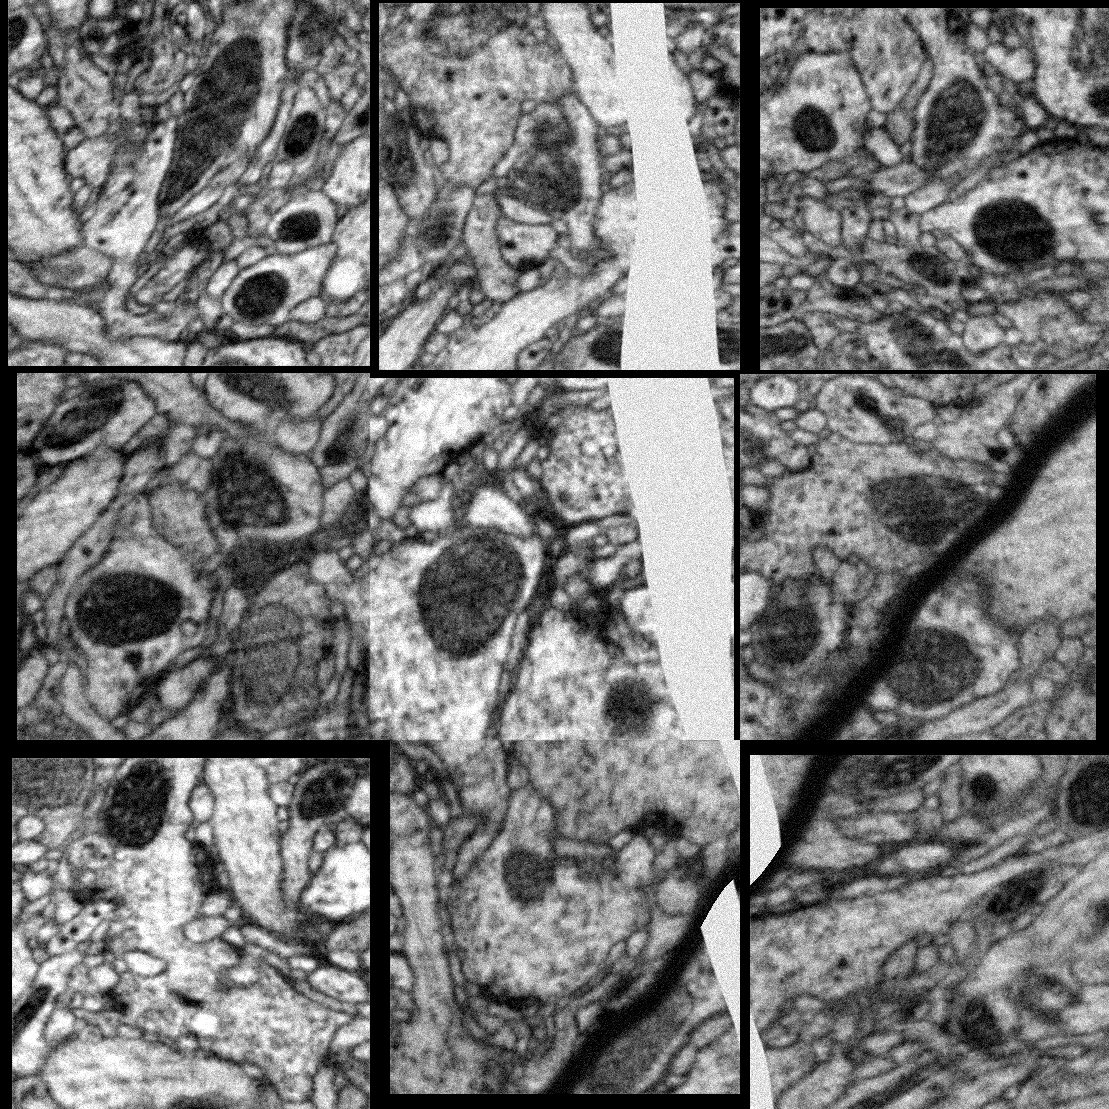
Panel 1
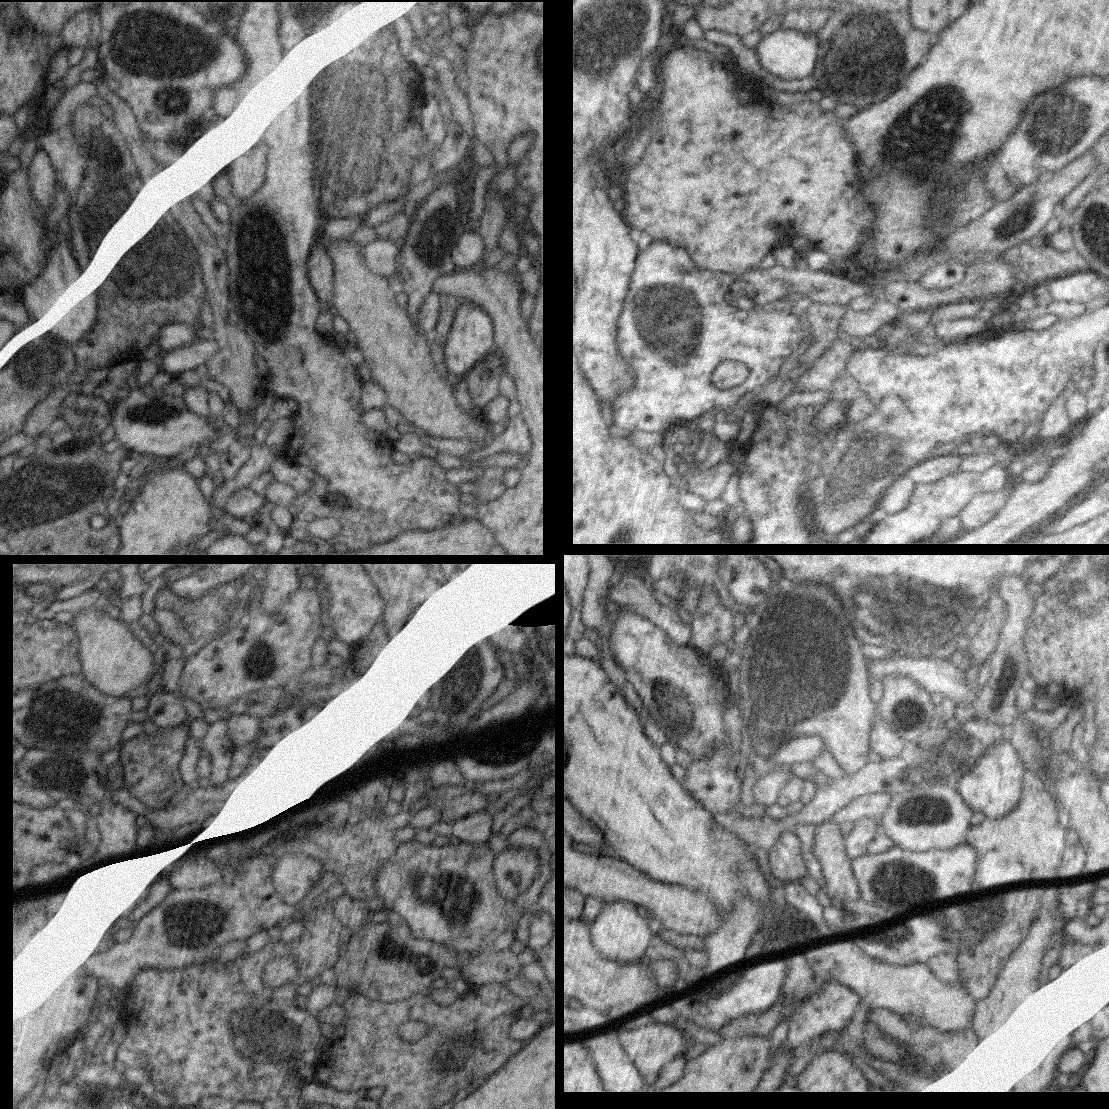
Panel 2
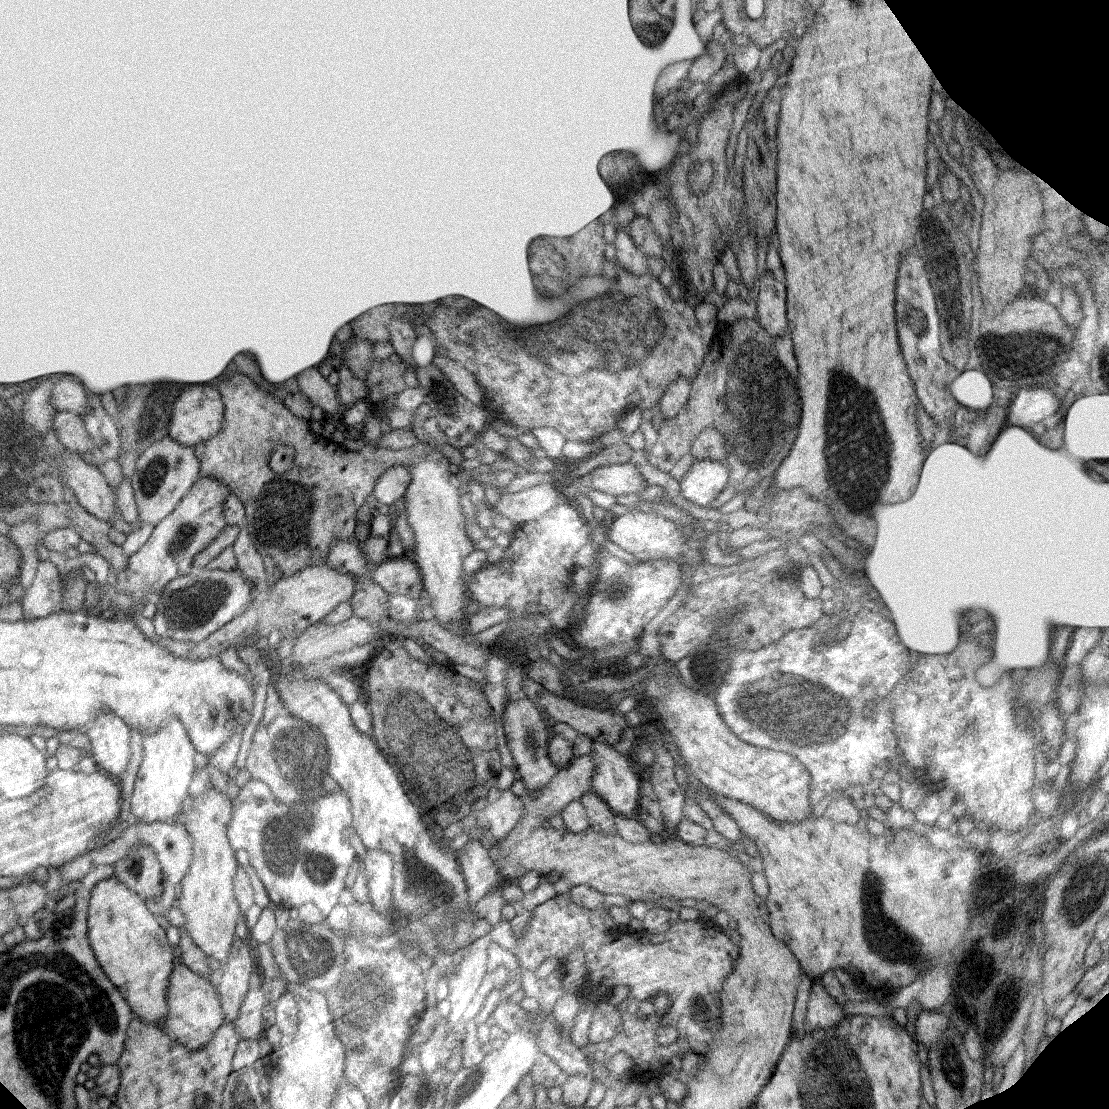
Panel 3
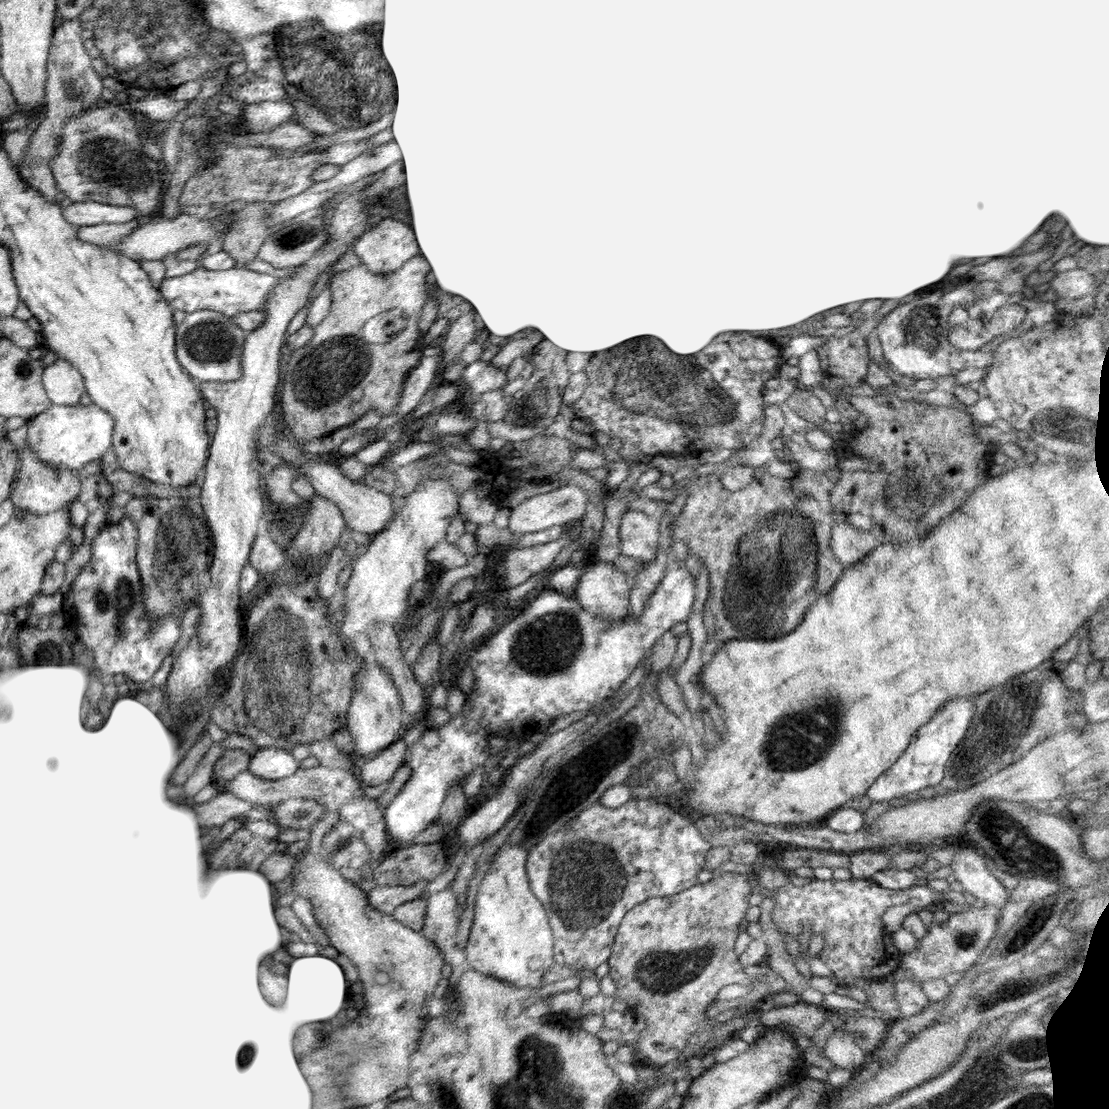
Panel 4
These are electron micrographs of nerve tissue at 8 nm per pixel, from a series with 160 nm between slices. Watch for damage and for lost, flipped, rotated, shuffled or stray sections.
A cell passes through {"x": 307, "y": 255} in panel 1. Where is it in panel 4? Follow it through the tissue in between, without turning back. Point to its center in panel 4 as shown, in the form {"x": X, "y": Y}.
{"x": 237, "y": 291}

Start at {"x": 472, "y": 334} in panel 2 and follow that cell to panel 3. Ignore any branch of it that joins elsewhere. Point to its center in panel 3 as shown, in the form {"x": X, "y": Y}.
{"x": 617, "y": 783}

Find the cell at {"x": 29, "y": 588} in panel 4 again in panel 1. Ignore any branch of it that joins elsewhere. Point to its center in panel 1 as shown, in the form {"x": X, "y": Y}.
{"x": 48, "y": 527}

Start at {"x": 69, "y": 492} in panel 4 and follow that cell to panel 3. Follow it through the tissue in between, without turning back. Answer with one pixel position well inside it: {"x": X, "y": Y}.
{"x": 174, "y": 843}

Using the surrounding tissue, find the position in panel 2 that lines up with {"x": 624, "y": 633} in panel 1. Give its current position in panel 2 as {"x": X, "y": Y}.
{"x": 775, "y": 67}

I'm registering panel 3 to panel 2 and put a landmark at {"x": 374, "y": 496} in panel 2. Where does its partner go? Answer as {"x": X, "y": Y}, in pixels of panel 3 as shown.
{"x": 672, "y": 975}

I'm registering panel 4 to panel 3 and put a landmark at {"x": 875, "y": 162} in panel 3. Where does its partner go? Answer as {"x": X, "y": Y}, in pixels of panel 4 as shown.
{"x": 1025, "y": 595}

